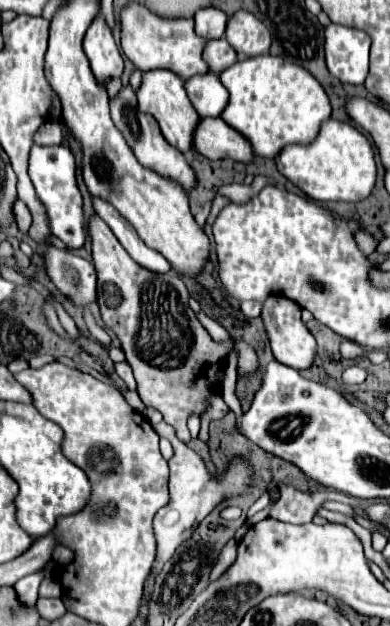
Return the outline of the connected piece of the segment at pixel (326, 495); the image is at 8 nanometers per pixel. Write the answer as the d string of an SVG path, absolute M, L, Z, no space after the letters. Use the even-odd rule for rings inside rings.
M277 484L281 496L271 506L269 518L291 522L291 524L307 524L313 520L317 508L323 504L323 500L343 500L349 502L349 498L341 492L329 492L329 490L315 490L315 492L303 492L295 486Z

